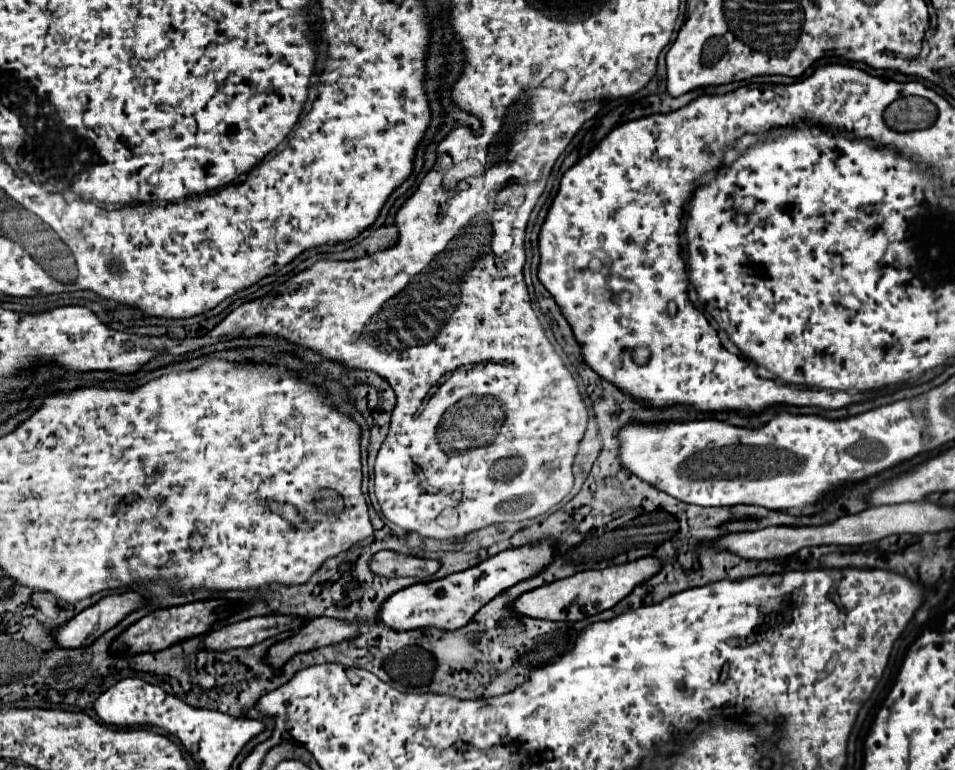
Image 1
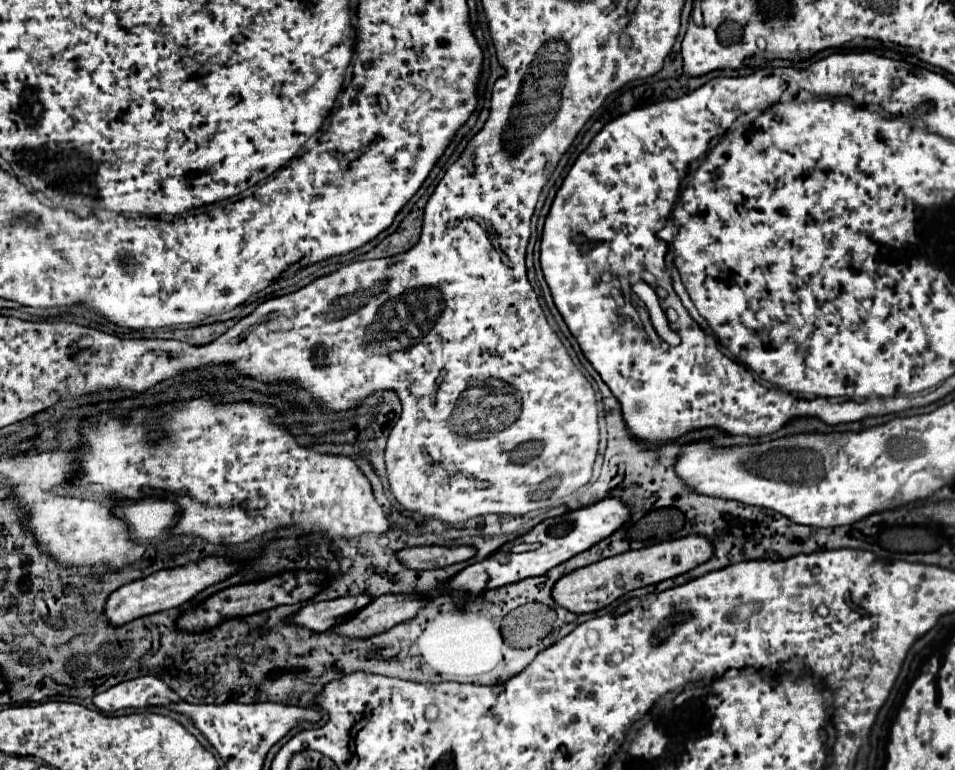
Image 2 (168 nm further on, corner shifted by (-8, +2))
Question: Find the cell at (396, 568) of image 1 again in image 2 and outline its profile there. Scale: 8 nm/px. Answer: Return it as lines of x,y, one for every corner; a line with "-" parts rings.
424,545
424,547
408,547
398,553
398,559
410,569
438,569
448,567
460,561
468,561
476,555
476,549
470,545
458,547
438,547
438,545

